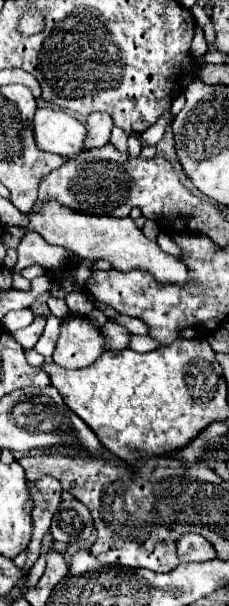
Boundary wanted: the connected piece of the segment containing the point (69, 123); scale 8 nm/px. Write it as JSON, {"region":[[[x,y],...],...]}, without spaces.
{"region":[[[39,109],[33,119],[33,131],[41,151],[73,157],[83,149],[87,125],[65,111]]]}

